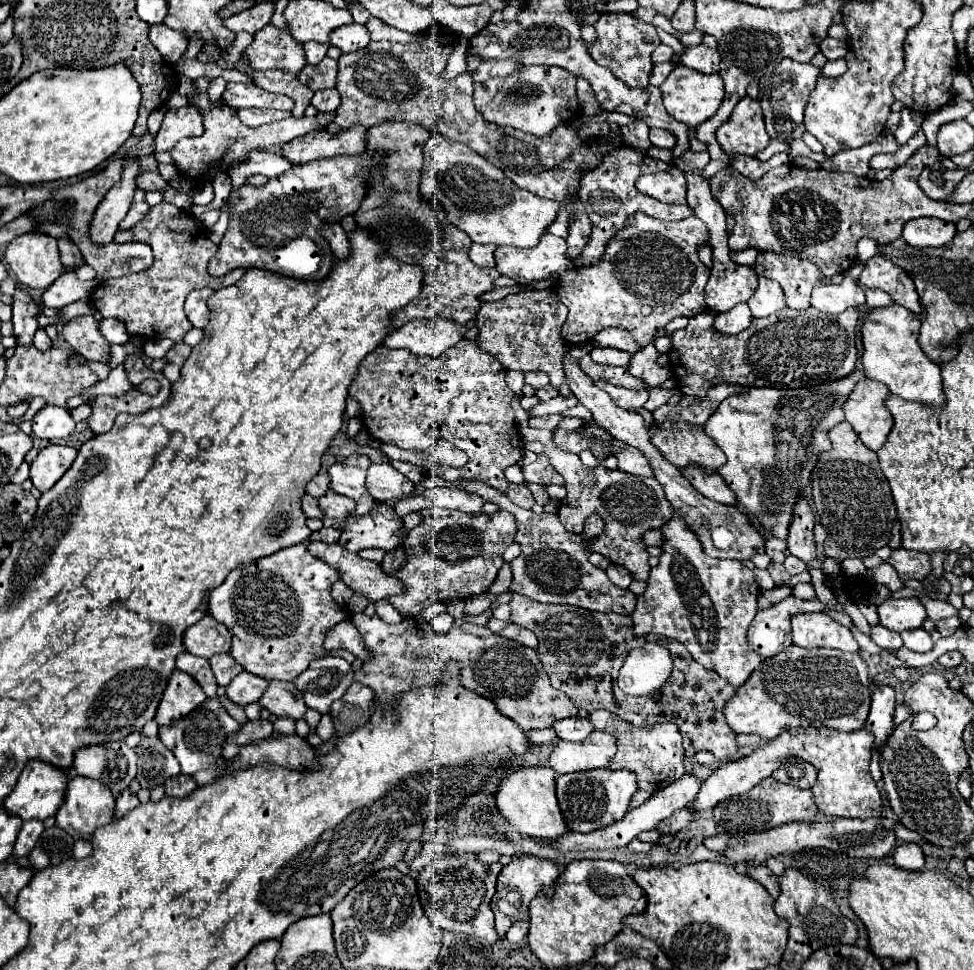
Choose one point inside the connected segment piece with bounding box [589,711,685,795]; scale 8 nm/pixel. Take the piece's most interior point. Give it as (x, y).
(655, 753)

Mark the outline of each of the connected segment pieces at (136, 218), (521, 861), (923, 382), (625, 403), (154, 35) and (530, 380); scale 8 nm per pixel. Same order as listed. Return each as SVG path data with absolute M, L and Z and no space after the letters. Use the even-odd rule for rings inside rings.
M137 189L137 191L135 191L135 197L133 197L133 203L131 203L131 207L129 207L129 213L127 213L127 217L119 223L119 229L125 231L125 229L135 227L139 221L145 219L147 213L149 213L149 205L147 205L147 201L145 201L145 191Z
M521 855L521 857L513 857L513 861L509 865L505 865L499 873L497 879L497 893L491 901L491 909L495 913L495 927L499 931L499 935L503 937L505 931L515 923L515 921L525 921L527 919L527 909L533 897L537 897L539 891L545 893L553 893L553 881L559 877L559 865L535 855Z
M903 305L893 307L881 307L873 309L869 317L865 319L863 327L863 369L869 379L879 381L889 387L891 393L907 399L917 401L927 407L945 407L945 393L943 393L943 381L941 381L941 369L933 365L921 351L917 343L919 335L919 319L913 311L905 309Z
M597 381L597 387L601 387L603 391L607 391L611 395L611 399L623 407L623 409L631 409L631 407L643 407L645 401L649 399L649 391L643 389L627 389L627 387L619 387L619 385L611 385L607 381Z
M163 23L151 25L149 41L163 55L163 59L169 63L177 63L189 45L189 37L185 31L175 31Z
M533 371L533 373L525 373L525 383L531 385L533 389L539 389L539 387L543 387L543 385L549 383L549 377L545 377L545 373Z

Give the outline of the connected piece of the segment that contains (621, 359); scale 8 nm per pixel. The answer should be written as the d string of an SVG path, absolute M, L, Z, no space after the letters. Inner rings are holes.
M595 347L591 353L591 359L595 363L601 363L601 365L621 365L621 367L627 367L629 363L629 353L625 351L619 351L619 349L611 349L611 347Z

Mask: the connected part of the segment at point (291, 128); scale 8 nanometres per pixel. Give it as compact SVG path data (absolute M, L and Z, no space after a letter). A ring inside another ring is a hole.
M199 77L199 79L193 81L193 85L195 85L195 93L193 93L189 103L199 109L199 113L203 117L205 131L197 139L181 139L181 141L177 141L175 147L171 149L171 157L175 159L177 169L191 183L212 182L219 171L229 171L231 165L237 165L237 163L245 161L251 151L265 151L265 149L273 149L277 145L285 145L287 141L293 141L295 137L301 137L301 135L311 133L315 129L325 129L327 123L333 119L333 113L319 113L317 117L301 117L301 119L289 117L289 119L273 121L273 123L267 123L267 125L251 129L251 127L245 127L239 121L237 111L233 111L233 107L229 107L223 99L211 101L211 97L207 93L207 89L211 85L209 77ZM205 165L208 166L209 172L205 172Z

